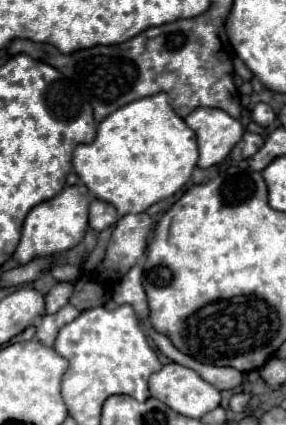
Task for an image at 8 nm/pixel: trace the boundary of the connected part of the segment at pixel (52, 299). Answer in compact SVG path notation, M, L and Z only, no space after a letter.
M57 283L47 295L45 295L45 313L57 313L63 305L69 303L69 297L73 295L73 283Z

